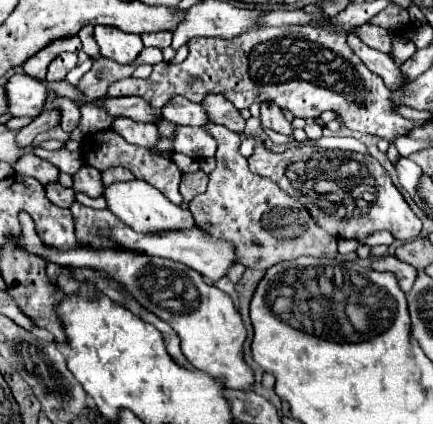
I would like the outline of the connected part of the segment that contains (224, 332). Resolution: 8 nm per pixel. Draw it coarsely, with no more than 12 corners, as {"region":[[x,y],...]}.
{"region":[[19,215],[21,249],[109,273],[167,321],[187,361],[251,391],[231,297],[171,259],[47,249]]}

